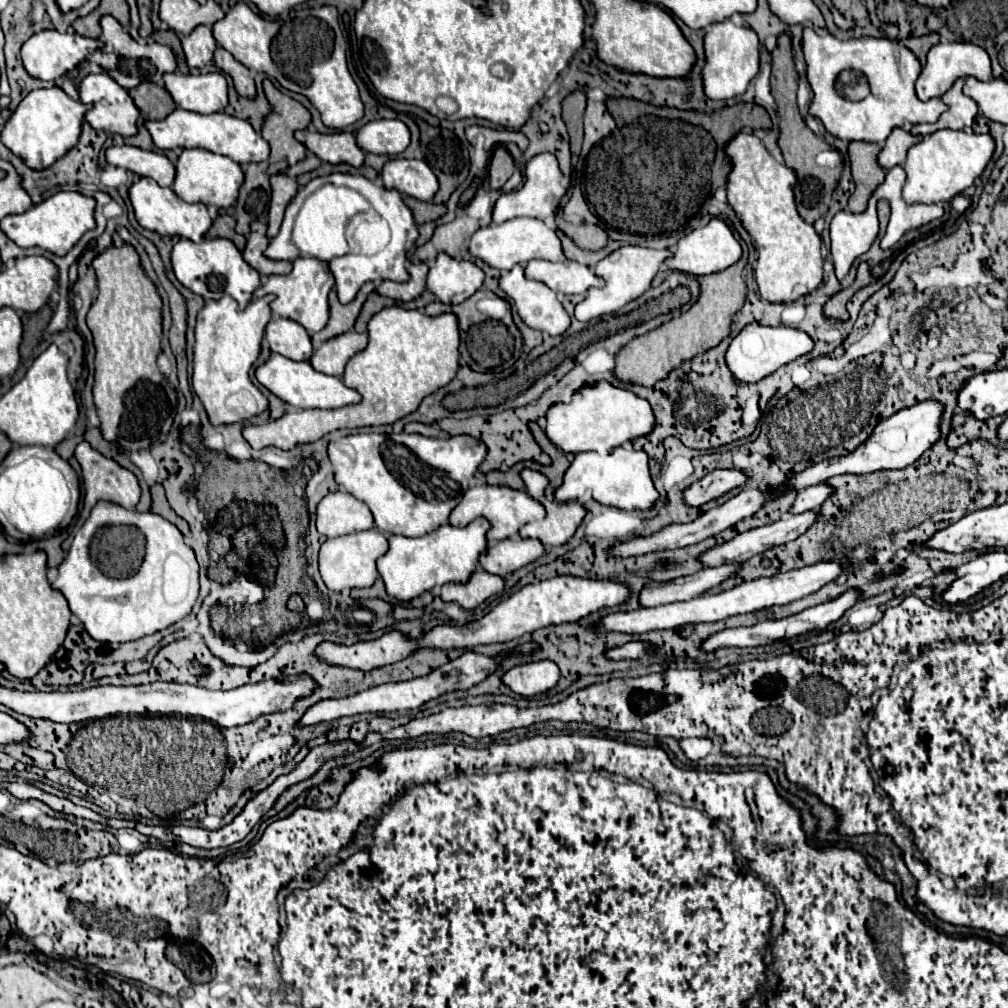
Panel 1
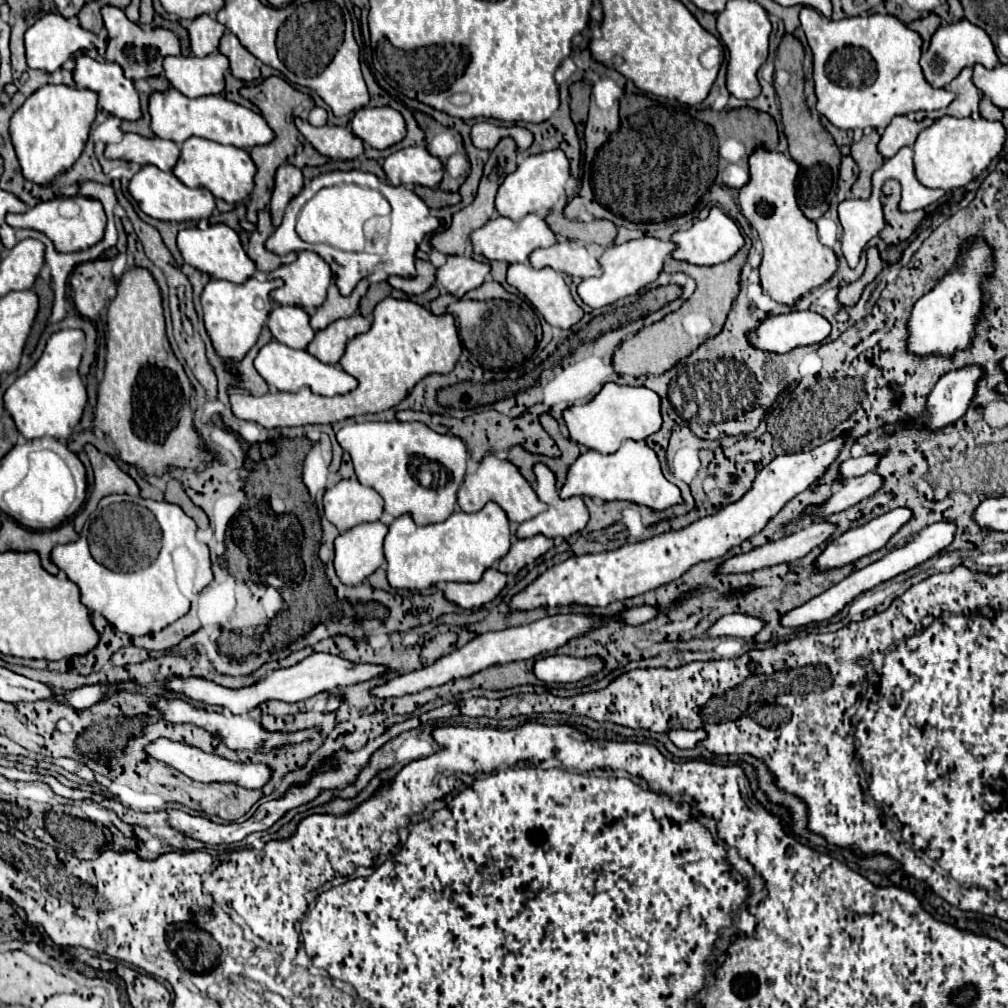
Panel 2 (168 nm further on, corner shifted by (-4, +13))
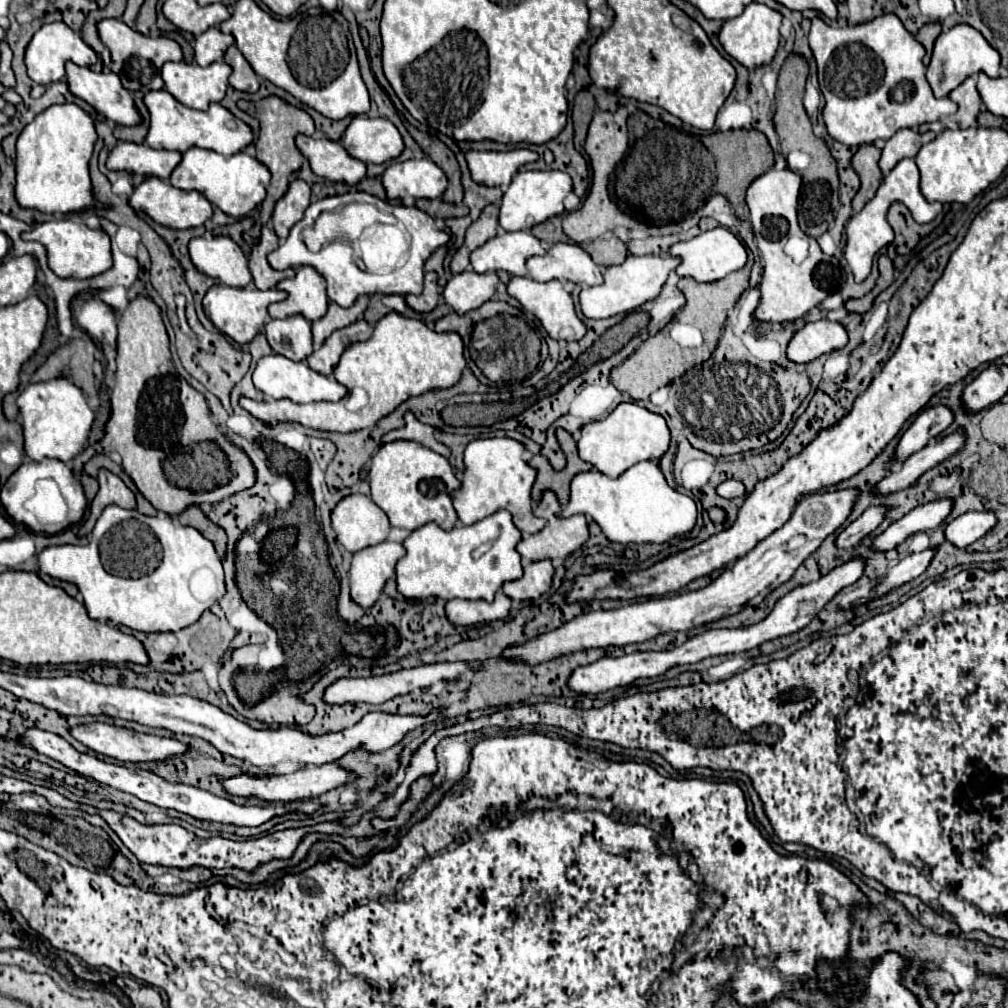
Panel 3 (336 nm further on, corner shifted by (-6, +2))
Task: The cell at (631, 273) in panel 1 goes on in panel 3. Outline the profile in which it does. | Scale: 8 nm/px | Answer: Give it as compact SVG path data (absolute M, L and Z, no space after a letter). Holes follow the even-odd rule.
M628 256L624 264L610 266L604 272L604 282L600 286L586 286L580 292L580 306L586 318L610 318L616 314L626 314L640 308L644 302L654 300L672 270L680 264L674 256Z

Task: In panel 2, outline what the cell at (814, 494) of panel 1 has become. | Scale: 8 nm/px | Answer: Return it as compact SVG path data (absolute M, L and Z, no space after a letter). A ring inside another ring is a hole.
M864 455L858 459L842 461L840 469L838 469L838 481L848 481L852 477L860 477L860 475L872 471L876 467L876 461L878 461L876 455Z

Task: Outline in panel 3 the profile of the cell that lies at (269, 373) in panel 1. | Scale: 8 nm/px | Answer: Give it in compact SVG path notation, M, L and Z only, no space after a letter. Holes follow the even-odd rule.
M270 354L270 356L264 356L260 358L254 374L252 374L252 380L254 380L254 386L264 392L264 396L268 398L288 398L292 402L318 402L318 400L326 400L326 402L336 402L336 400L342 400L346 396L346 388L334 380L332 376L322 376L318 372L314 372L308 364L304 362L294 362L294 360L288 360L286 356L280 356L280 354Z

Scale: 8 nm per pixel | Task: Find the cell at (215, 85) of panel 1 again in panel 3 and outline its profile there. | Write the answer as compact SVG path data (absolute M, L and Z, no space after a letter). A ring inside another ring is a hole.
M218 60L206 68L186 62L166 62L162 66L164 88L184 106L206 110L212 102L220 102L228 88L232 68Z

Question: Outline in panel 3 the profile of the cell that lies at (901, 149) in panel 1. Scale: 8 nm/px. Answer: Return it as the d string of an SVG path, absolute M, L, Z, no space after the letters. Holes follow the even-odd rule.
M910 128L898 130L890 140L886 140L886 146L884 146L882 158L880 158L880 170L884 174L888 174L902 158L914 158L918 154L918 150L934 138L936 138L934 132L920 134Z

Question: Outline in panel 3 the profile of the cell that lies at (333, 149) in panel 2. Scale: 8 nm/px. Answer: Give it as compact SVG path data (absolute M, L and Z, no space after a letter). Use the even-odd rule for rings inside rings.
M298 134L296 146L310 162L312 172L316 176L328 178L332 182L344 182L348 186L356 186L366 174L366 166L360 160L352 158L340 146L340 142L332 142L328 138L314 140L304 134Z

